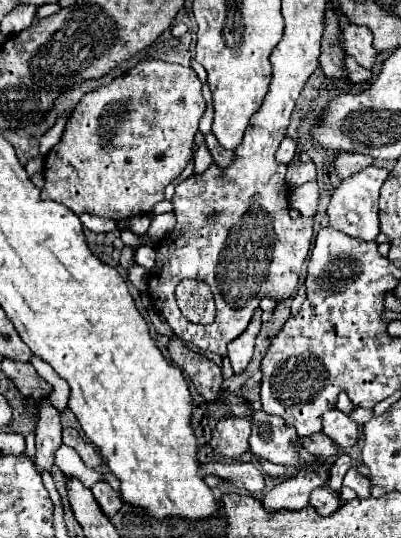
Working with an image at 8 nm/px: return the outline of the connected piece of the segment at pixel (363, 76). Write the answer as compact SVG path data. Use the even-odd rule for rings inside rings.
M352 56L346 58L346 68L348 68L348 76L350 76L350 80L352 80L354 84L370 82L370 78L372 78L372 72L366 70L366 68L362 68L362 66L358 66Z

